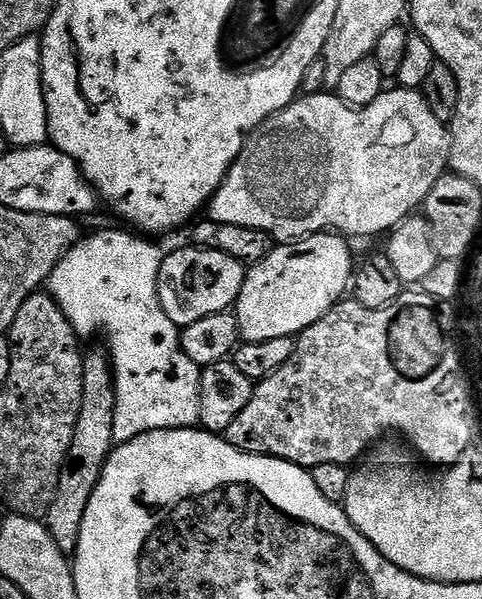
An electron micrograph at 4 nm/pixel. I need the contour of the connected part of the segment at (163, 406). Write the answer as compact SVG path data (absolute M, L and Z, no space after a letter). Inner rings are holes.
M99 231L88 239L87 236L80 238L78 243L64 253L61 261L57 261L45 284L46 290L55 298L55 303L63 310L80 340L87 341L94 335L107 338L105 347L111 360L111 371L115 374L117 397L113 413L113 437L116 444L128 443L133 441L133 437L141 437L141 433L157 429L199 427L201 413L201 369L183 352L181 329L169 321L169 313L165 313L161 305L159 274L164 248L150 243L155 241L142 234L127 231Z

